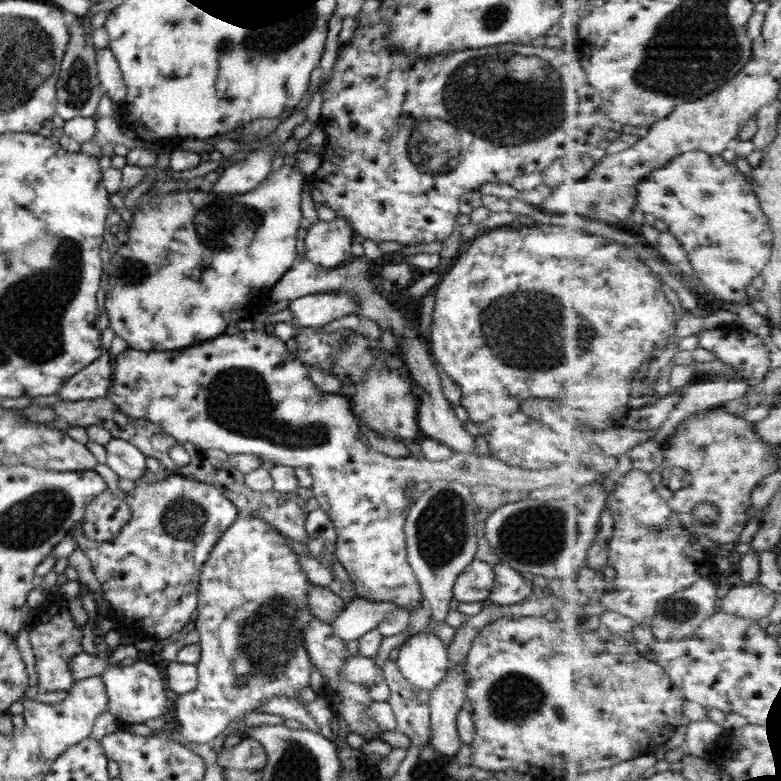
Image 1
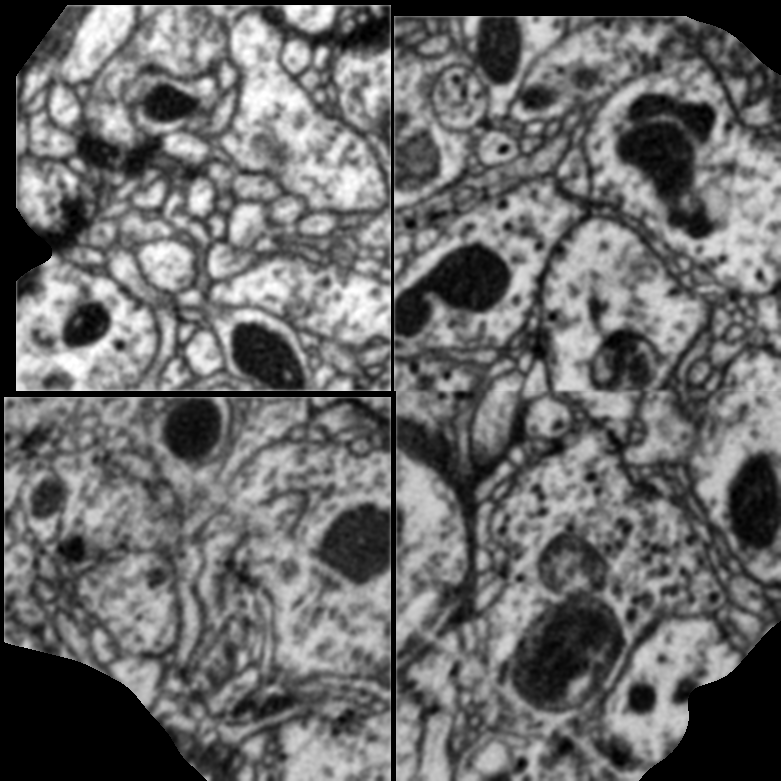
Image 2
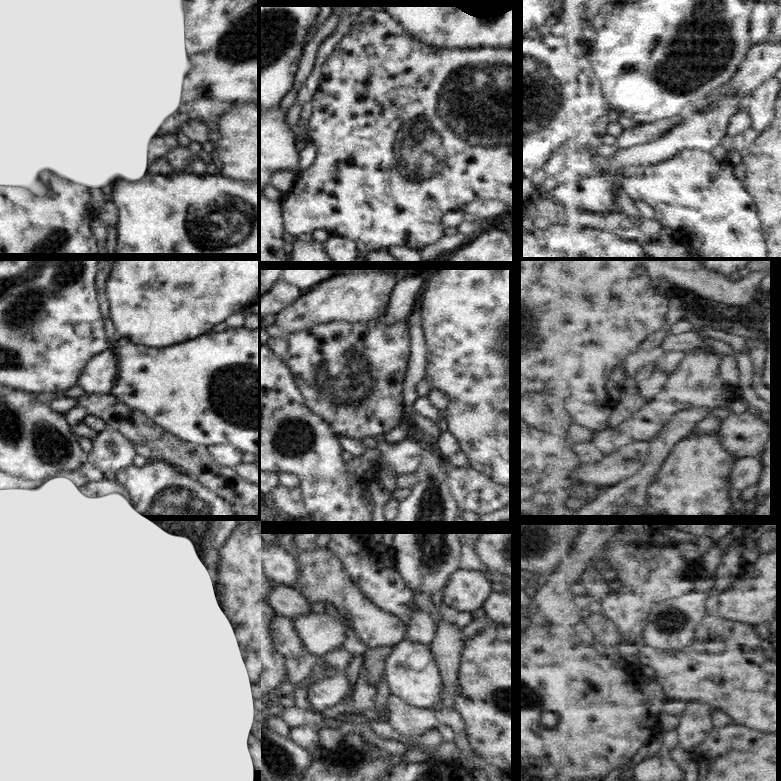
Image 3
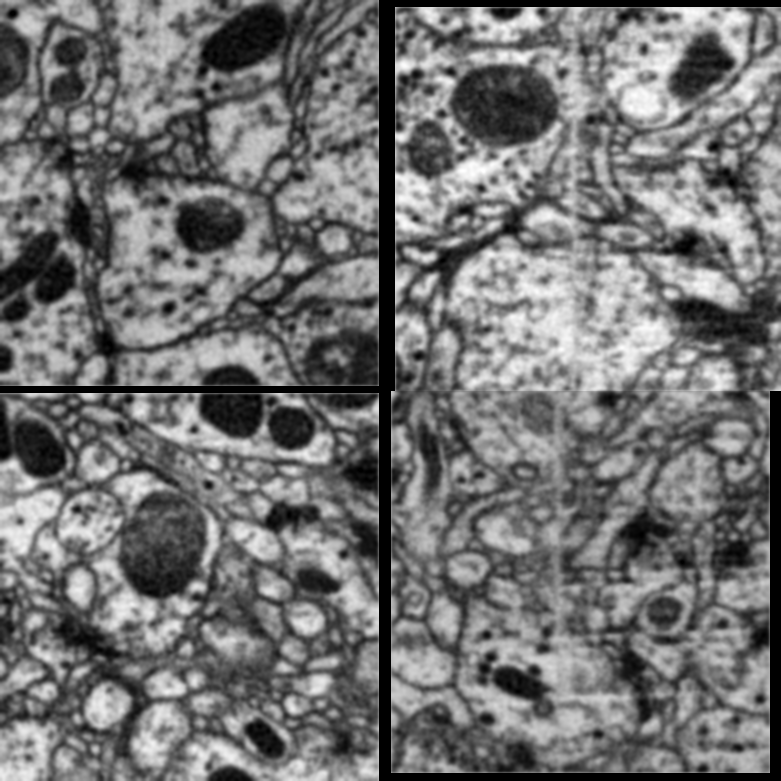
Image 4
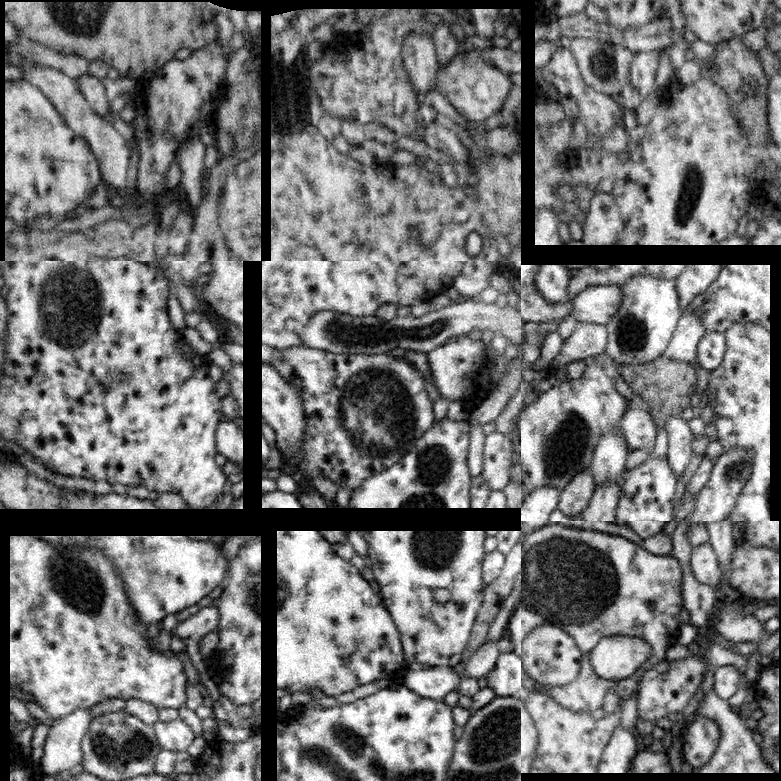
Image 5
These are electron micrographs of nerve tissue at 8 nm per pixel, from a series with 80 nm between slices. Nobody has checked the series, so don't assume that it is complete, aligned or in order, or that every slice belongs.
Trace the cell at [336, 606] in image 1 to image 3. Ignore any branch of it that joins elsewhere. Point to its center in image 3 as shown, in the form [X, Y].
[284, 601]

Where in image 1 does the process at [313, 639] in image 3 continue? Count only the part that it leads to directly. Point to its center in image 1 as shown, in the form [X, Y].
[359, 616]

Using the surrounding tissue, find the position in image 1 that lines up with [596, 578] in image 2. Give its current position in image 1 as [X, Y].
[426, 118]

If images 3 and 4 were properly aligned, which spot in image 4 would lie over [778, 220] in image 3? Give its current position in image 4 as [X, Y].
[780, 231]

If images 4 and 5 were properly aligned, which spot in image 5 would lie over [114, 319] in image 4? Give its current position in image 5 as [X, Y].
[372, 670]

